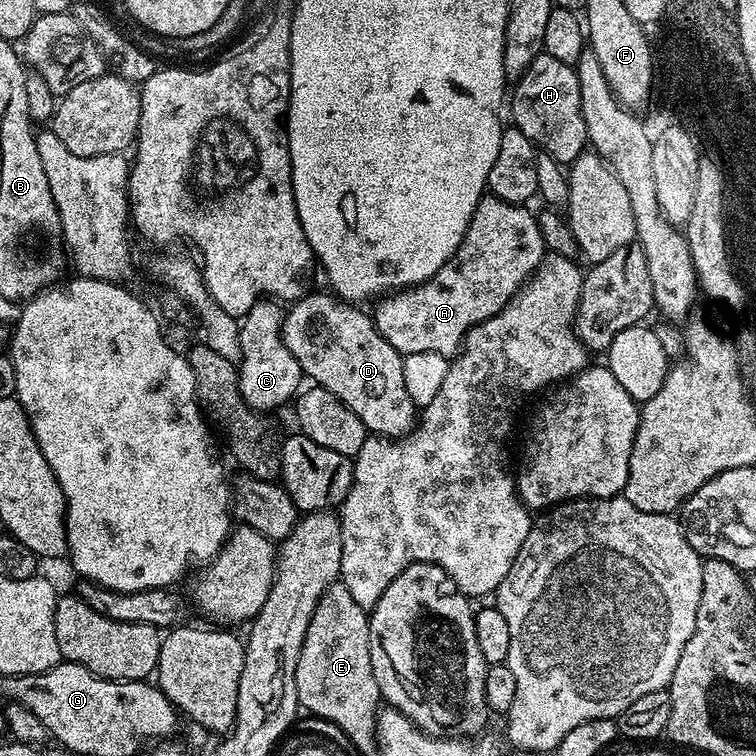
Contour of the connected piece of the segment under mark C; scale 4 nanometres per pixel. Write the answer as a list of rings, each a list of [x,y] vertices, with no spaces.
[[[265,298],[254,302],[244,316],[239,317],[240,359],[238,371],[242,398],[253,412],[271,413],[271,408],[280,408],[301,391],[302,373],[298,358],[290,354],[286,342],[280,337],[285,309],[275,299]]]

